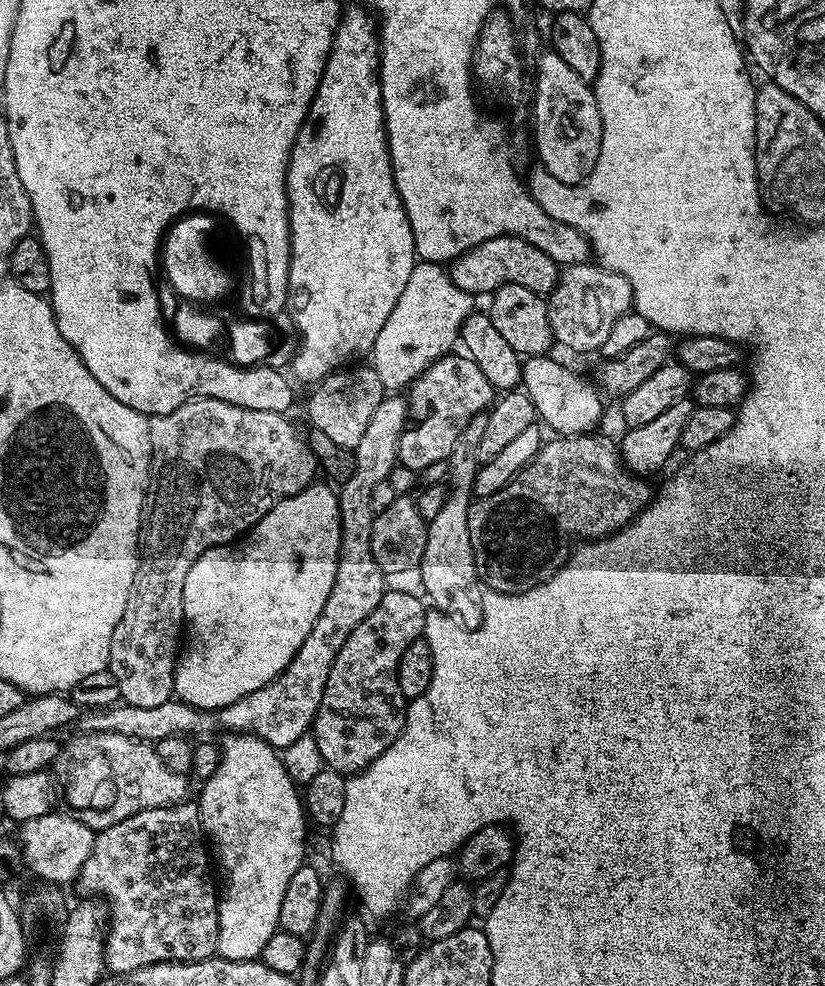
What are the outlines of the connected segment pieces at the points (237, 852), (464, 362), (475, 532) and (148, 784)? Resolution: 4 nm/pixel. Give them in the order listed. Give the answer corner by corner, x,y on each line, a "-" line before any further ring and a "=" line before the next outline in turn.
234,732
223,738
225,740
219,741
218,770
214,770
212,777
203,781
201,788
204,789
198,797
200,826
214,853
215,863
218,868
220,863
224,871
225,884
222,884
218,896
218,949
226,950
230,960
255,960
262,954
262,946
266,946
270,934
278,931
278,910
282,910
282,894
286,894
286,886
294,870
305,863
304,839
308,836
304,829
306,813
298,786
290,774
286,774
281,753
277,749
246,732
=
449,354
435,360
407,389
410,423
398,442
396,459
399,467
420,474
423,468
443,465
454,450
454,442
458,442
458,434
462,434
468,423
493,403
494,389
490,382
486,382
486,374
478,370
467,354
456,355
=
597,434
556,436
555,438
549,439
541,446
537,456
535,456
506,487
502,490
498,490
498,494
479,497
479,499
473,503
472,507
468,509
470,542
472,543
473,552
476,554
476,575
481,581
484,579
485,585
483,587
485,589
494,592
525,592
533,588
536,584
546,582
564,565
565,560
568,559
574,548
572,539
574,539
575,536
584,536
580,538
610,536
618,529
631,524
632,519
647,506
648,501
651,500
654,495
653,489
648,489
649,481
629,472
628,467
624,465
624,461
620,459
620,450
615,439
611,440
608,436
596,435
=
80,732
61,747
54,765
55,775
64,783
67,815
93,830
103,830
142,810
171,808
189,799
188,776
166,770
155,747
117,732

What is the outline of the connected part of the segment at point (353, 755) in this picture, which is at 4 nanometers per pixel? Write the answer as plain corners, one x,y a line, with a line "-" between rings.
386,590
382,594
382,602
378,602
378,606
374,606
374,610
370,610
358,626
354,626
354,634
346,638
346,646
338,650
338,658
334,658
334,666
330,666
330,678
326,678
326,690
322,690
322,702
312,719
310,735
325,765
336,772
355,774
369,768
374,758
381,756
395,742
398,734
402,734
406,701
402,690
398,690
398,658
402,658
410,642
424,635
426,607
425,601
421,600
412,592

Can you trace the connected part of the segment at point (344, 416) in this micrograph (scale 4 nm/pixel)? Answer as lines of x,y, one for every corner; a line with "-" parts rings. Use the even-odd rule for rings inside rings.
371,366
351,368
330,373
309,391
313,392
308,396
308,420
312,428
322,430
322,434
338,442
338,446
355,450
358,442
362,442
362,433
370,423
374,410
378,410
378,402
384,400
386,390
382,386
382,378
378,378

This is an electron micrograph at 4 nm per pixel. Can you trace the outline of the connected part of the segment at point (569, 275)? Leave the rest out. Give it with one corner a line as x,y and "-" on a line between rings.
595,262
567,265
561,271
554,290
547,297
547,302
548,317
555,343
565,344
566,347
573,348
576,352
593,353
602,346
602,342
606,342
606,337
610,334
610,329
614,327
614,322
618,322
618,318
625,316
633,307
630,282
626,282
622,274
608,272

